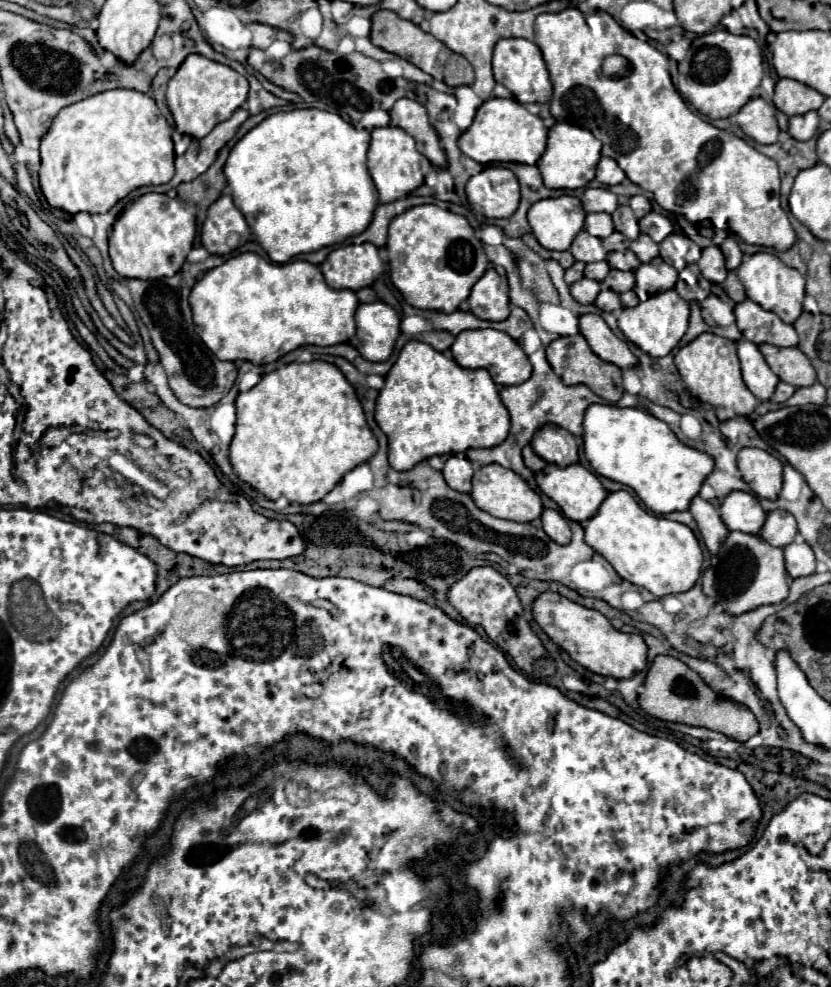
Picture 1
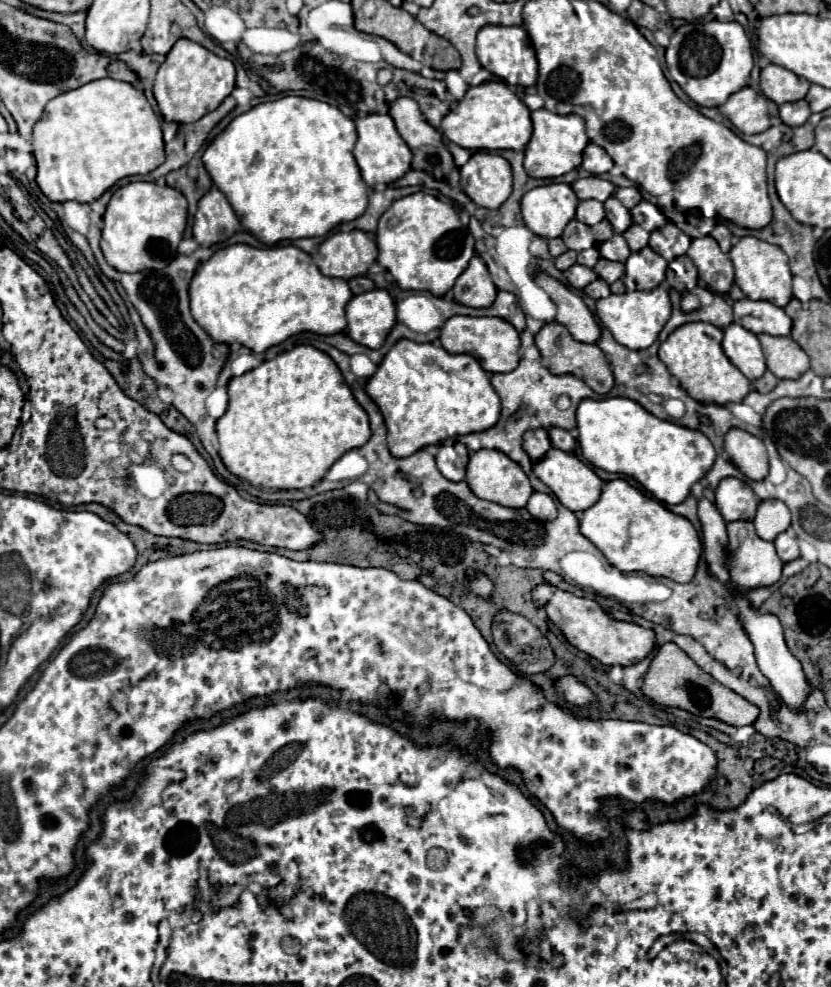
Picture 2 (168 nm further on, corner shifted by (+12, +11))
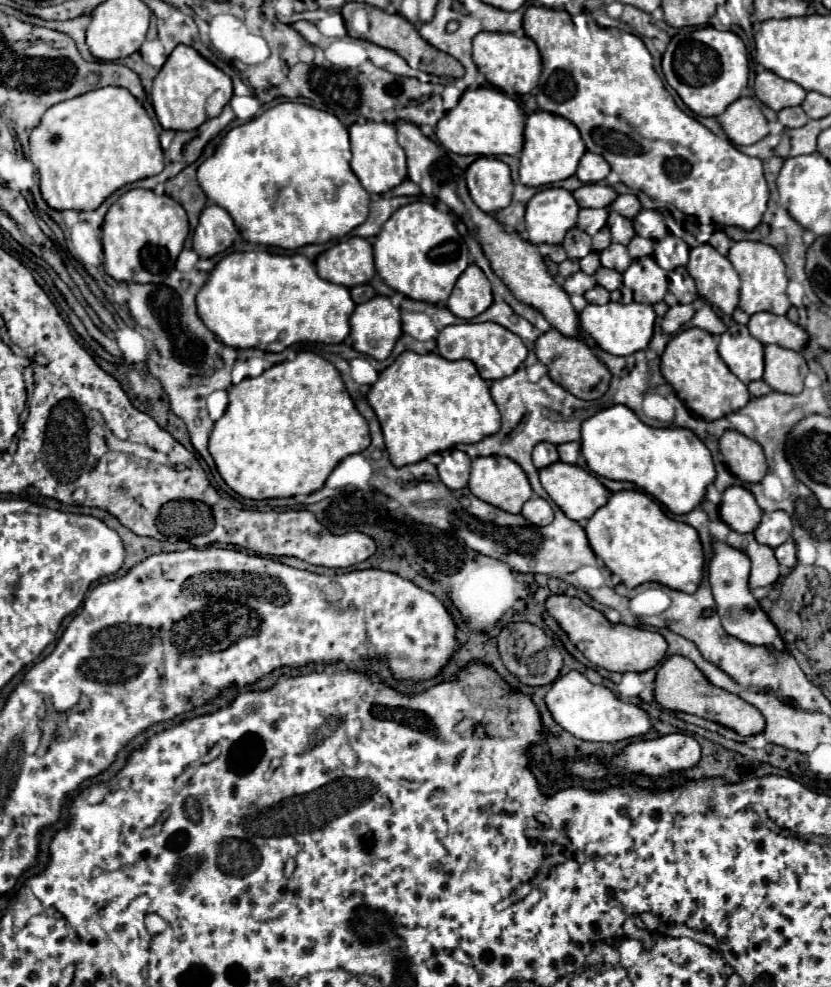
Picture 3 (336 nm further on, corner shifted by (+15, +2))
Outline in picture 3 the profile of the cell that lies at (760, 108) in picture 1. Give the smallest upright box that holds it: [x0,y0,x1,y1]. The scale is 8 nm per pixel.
[717,98,769,146]

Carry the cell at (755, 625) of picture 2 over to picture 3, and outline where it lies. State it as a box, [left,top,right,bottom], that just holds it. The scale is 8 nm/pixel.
[709,540,777,646]

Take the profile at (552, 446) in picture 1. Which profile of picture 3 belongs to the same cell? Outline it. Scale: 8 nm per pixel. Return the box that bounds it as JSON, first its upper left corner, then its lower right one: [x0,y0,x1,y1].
[557,442,581,464]

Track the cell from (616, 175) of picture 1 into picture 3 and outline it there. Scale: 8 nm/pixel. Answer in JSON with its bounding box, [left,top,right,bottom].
[577,152,611,184]

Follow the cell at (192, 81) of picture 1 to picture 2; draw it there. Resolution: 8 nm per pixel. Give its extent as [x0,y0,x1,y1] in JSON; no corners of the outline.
[154,39,236,123]

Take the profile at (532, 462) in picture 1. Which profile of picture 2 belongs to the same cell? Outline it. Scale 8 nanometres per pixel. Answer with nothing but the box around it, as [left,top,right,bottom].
[522,429,552,461]

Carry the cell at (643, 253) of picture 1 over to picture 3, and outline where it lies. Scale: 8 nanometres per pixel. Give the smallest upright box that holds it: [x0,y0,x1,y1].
[627,236,653,258]

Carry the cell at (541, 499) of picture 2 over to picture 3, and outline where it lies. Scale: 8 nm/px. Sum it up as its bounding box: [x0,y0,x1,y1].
[521,496,553,526]

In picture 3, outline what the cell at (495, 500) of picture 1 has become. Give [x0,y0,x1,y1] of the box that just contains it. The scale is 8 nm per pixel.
[469,456,533,514]

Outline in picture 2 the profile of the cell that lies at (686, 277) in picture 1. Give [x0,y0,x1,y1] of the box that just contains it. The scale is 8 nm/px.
[666,255,698,293]

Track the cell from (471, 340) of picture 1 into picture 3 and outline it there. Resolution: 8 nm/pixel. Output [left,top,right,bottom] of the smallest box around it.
[437,322,527,380]

